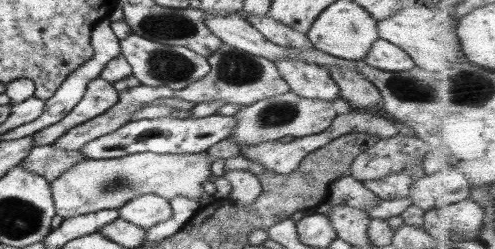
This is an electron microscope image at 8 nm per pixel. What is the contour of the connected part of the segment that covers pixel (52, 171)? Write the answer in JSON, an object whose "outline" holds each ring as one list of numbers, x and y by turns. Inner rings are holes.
{"outline":[[53,145,35,146,19,166,38,174,51,184,59,177,59,174,69,171,82,159,85,159,85,156,79,150,63,152]]}

